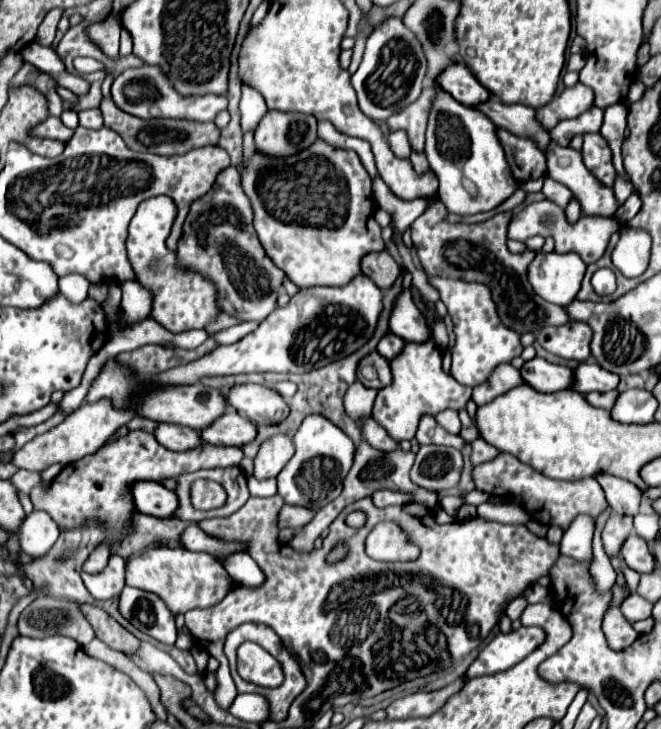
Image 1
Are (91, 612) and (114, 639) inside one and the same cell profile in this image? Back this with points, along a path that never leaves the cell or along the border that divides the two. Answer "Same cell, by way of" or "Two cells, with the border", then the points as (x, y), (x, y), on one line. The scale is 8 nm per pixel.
Same cell, by way of (103, 623)

